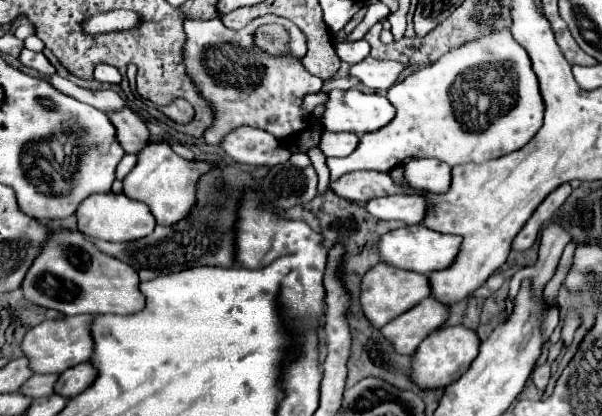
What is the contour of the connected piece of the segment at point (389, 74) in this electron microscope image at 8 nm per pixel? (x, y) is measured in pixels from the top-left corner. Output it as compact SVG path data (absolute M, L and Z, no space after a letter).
M366 57L364 61L350 65L350 75L360 79L366 87L372 89L388 89L394 85L394 81L398 79L400 71L404 69L402 63L394 63L394 61L378 61L372 57Z

